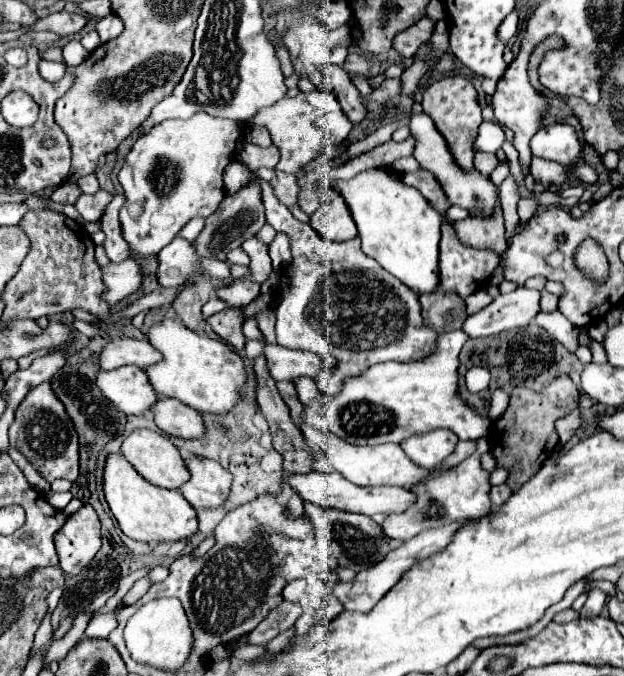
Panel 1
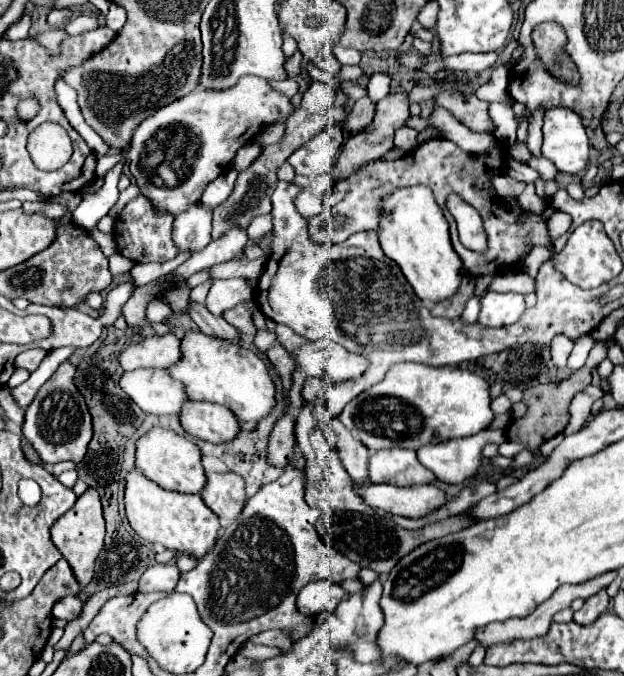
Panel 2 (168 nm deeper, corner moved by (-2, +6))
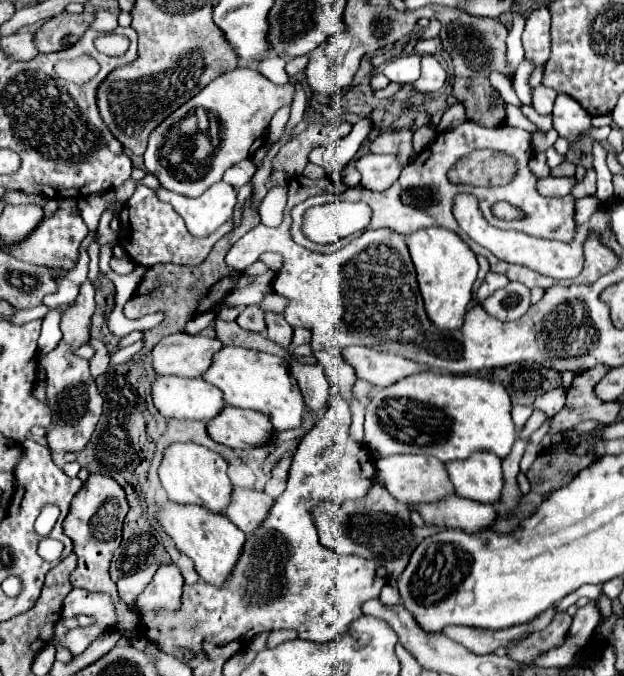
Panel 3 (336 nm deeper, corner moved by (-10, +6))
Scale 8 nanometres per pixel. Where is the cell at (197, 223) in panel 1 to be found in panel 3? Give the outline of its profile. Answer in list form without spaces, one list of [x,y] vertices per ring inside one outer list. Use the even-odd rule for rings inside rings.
[[[242,160],[242,162],[238,162],[238,164],[234,164],[232,168],[226,170],[226,174],[224,174],[224,182],[242,188],[242,186],[254,176],[254,172],[256,172],[254,162],[252,162],[252,160]]]

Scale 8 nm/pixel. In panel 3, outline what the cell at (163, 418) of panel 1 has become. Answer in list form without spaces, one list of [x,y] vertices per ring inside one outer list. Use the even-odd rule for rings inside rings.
[[[226,406],[216,418],[208,422],[208,434],[234,450],[264,446],[272,440],[274,426],[268,416],[254,410]]]

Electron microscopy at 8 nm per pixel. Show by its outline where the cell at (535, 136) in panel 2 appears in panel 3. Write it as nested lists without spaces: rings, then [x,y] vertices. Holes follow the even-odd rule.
[[[536,86],[534,88],[534,110],[540,114],[552,114],[552,106],[554,106],[554,98],[556,98],[556,90],[548,88],[548,86]]]

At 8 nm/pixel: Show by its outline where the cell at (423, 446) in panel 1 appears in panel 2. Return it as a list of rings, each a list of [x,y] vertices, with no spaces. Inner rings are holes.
[[[484,430],[472,438],[430,442],[428,446],[420,446],[420,450],[416,450],[416,456],[428,470],[436,474],[438,480],[448,484],[462,484],[476,474],[484,444],[502,444],[504,440],[504,430]]]

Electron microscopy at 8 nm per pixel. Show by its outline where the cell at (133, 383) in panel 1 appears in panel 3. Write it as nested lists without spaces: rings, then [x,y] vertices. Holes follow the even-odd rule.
[[[158,376],[152,384],[154,404],[166,418],[182,418],[182,420],[200,420],[210,422],[216,414],[220,414],[226,406],[222,392],[202,378],[178,378],[178,376]]]

